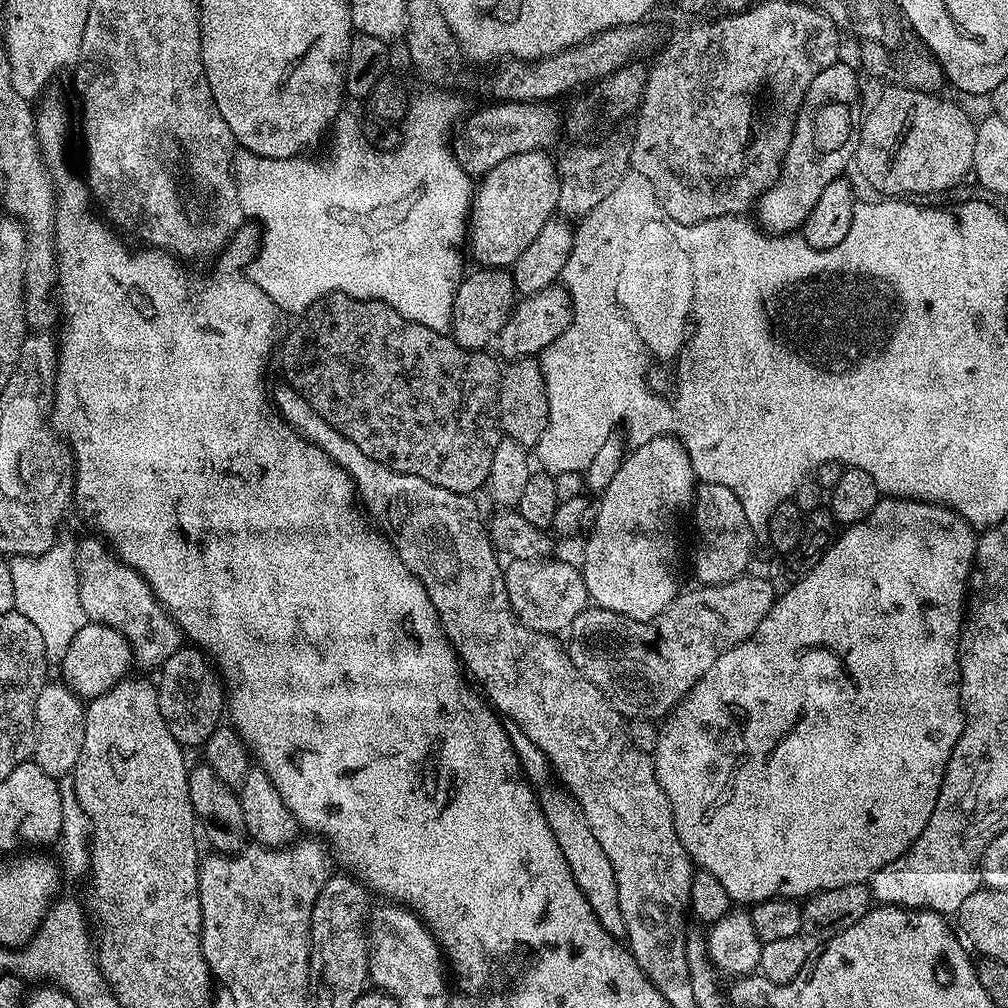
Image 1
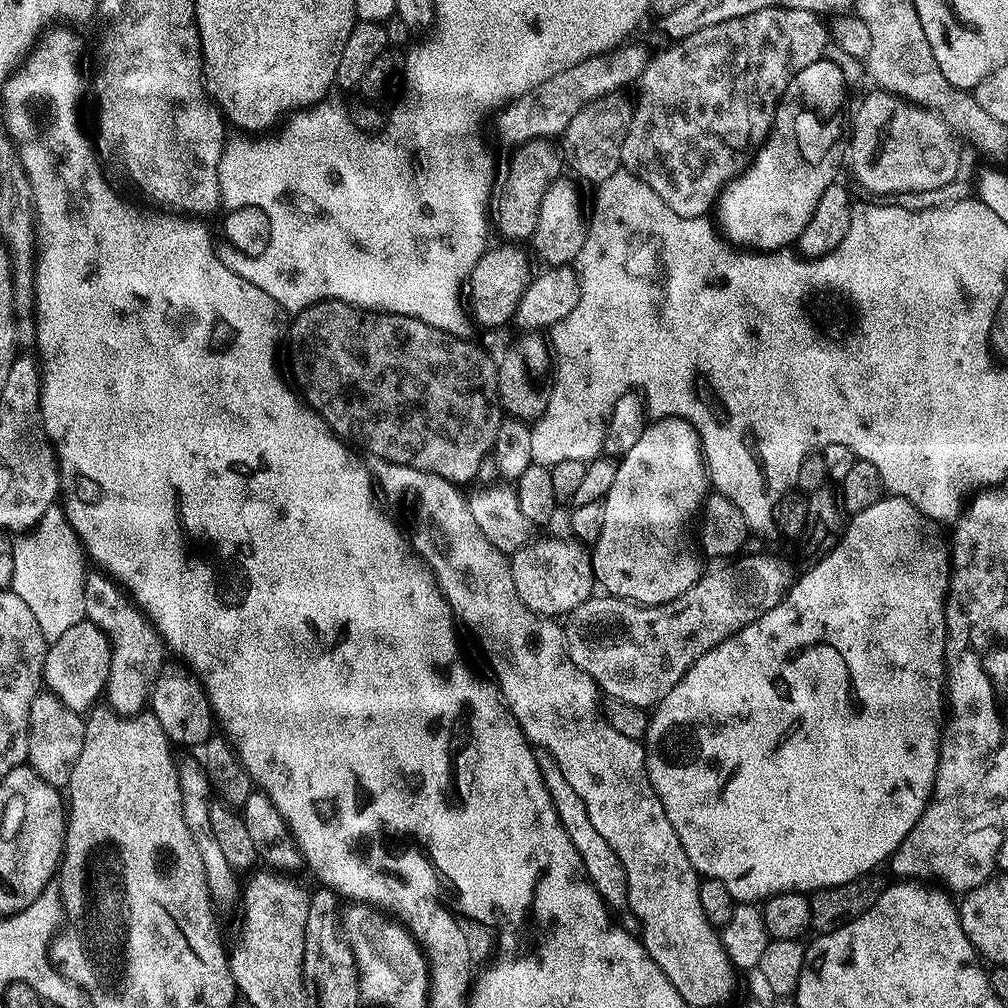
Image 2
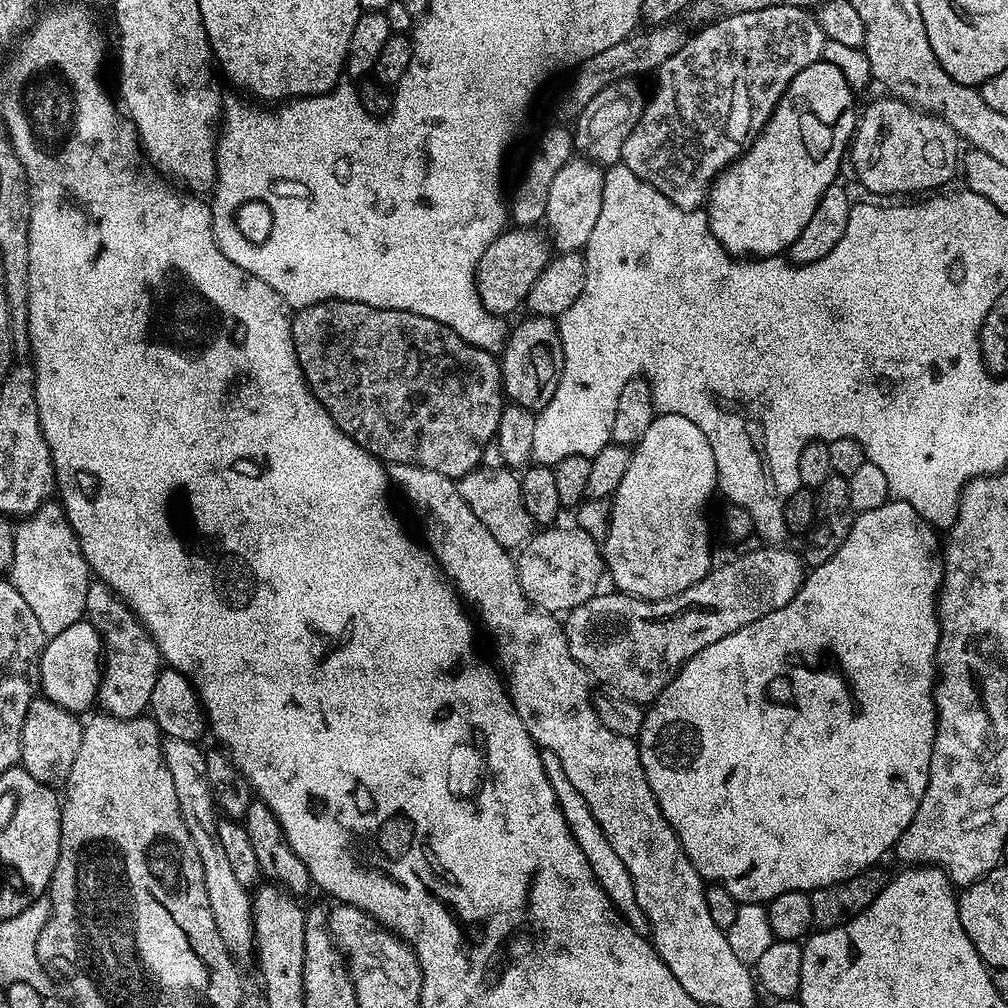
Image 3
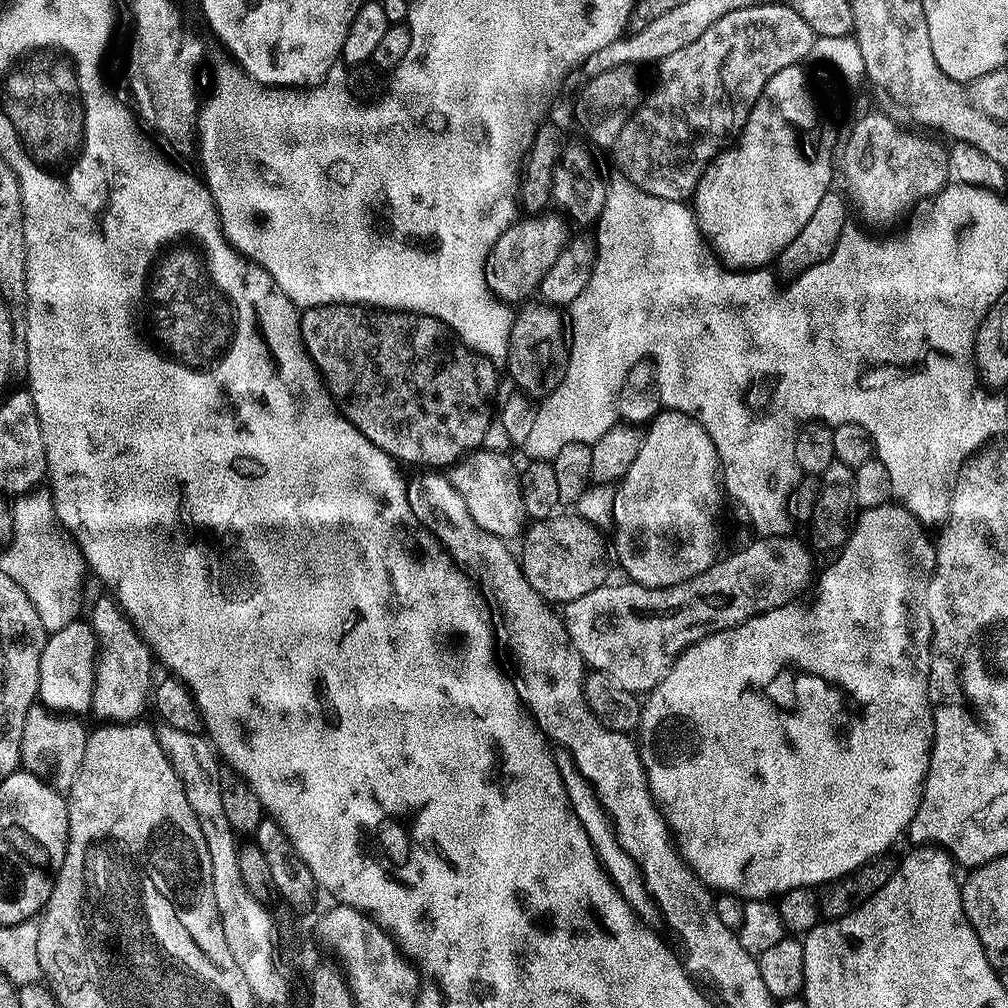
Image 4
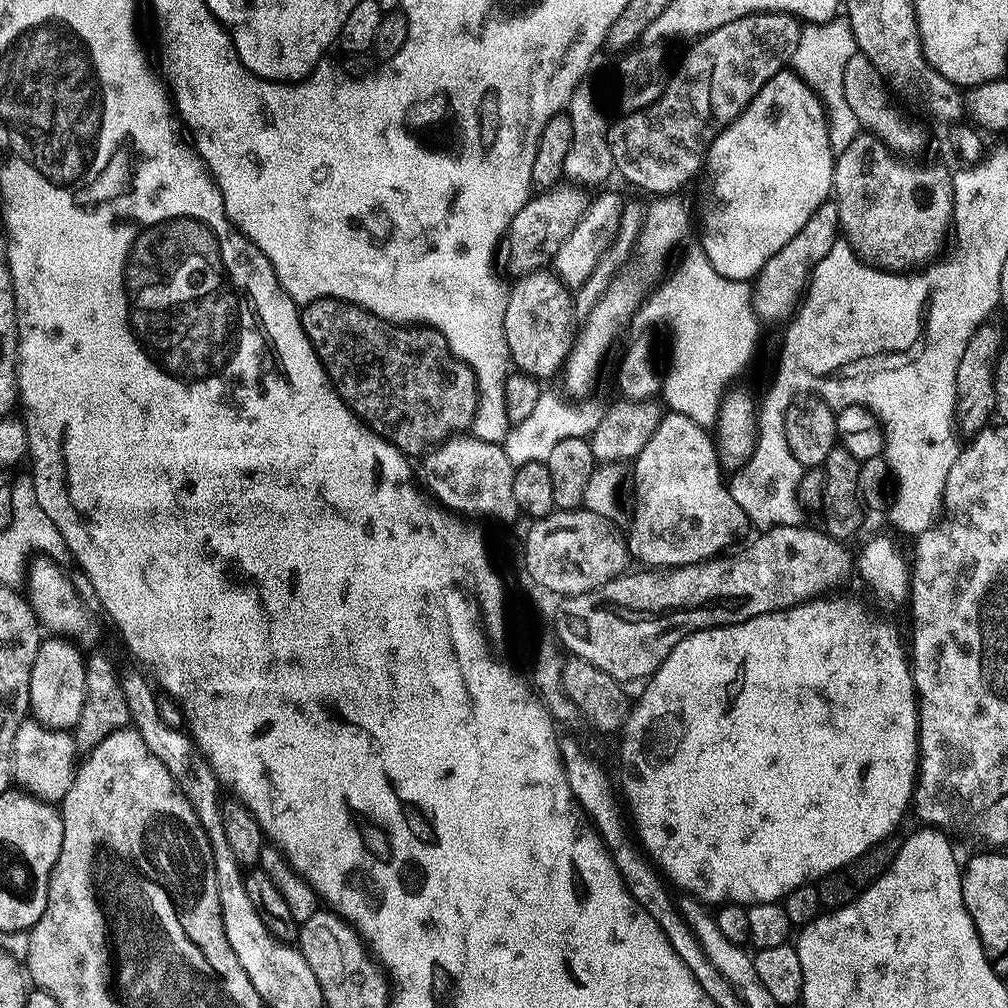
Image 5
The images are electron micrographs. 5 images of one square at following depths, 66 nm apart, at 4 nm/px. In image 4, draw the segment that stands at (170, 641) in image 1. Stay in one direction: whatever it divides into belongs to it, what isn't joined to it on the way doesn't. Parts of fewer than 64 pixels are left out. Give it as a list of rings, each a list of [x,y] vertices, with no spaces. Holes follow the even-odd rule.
[[[103,594],[92,604],[92,633],[96,636],[96,662],[94,674],[94,686],[92,687],[91,715],[96,715],[100,722],[111,722],[113,724],[127,724],[141,719],[144,707],[149,707],[150,693],[154,688],[152,680],[152,664],[154,657],[151,649],[145,644],[144,639],[136,633],[136,627],[129,622],[119,604],[112,599],[111,595]]]

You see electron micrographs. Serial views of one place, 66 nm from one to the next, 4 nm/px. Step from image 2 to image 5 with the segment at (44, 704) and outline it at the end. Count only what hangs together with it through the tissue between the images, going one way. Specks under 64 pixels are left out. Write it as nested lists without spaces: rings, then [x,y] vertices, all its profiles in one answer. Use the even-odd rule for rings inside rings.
[[[26,718],[18,726],[18,734],[14,734],[14,750],[11,754],[12,775],[23,791],[39,800],[63,801],[74,782],[78,767],[78,749],[71,731],[48,728],[35,718]]]

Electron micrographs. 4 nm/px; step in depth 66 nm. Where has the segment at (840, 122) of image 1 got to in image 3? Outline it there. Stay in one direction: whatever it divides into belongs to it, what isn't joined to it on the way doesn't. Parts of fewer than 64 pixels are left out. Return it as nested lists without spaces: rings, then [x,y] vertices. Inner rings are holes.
[[[773,107],[770,116],[764,133],[756,141],[753,139],[743,155],[716,177],[706,197],[708,229],[737,258],[787,253],[794,238],[810,222],[814,210],[818,210],[818,202],[822,202],[826,190],[837,183],[836,175],[842,170],[841,160],[822,160],[824,154],[832,154],[840,145],[828,142],[842,141],[834,132],[820,128],[810,112],[802,112],[800,120],[794,122],[788,110]]]

